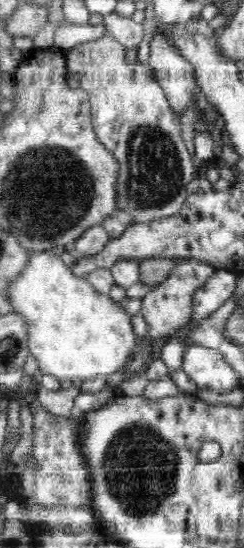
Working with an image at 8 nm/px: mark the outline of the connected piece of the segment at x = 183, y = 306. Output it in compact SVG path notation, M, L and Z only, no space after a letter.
M194 258L173 259L175 266L171 274L161 283L157 283L153 290L142 299L141 314L148 325L149 339L155 346L159 345L171 334L175 334L181 326L185 326L192 316L192 298L194 292L201 288L212 274L220 270L206 262L199 262Z

